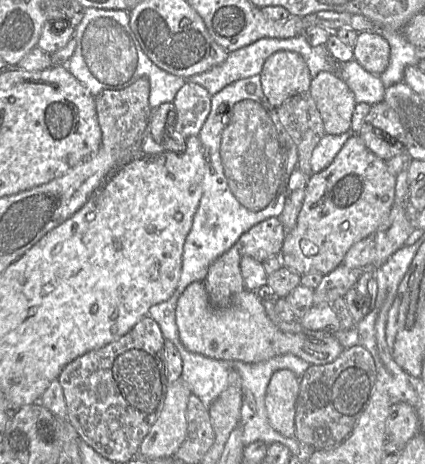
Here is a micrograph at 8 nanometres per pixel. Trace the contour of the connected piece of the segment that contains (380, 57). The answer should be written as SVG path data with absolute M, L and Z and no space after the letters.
M359 32L353 47L353 59L371 74L380 76L389 64L389 43L379 34Z

